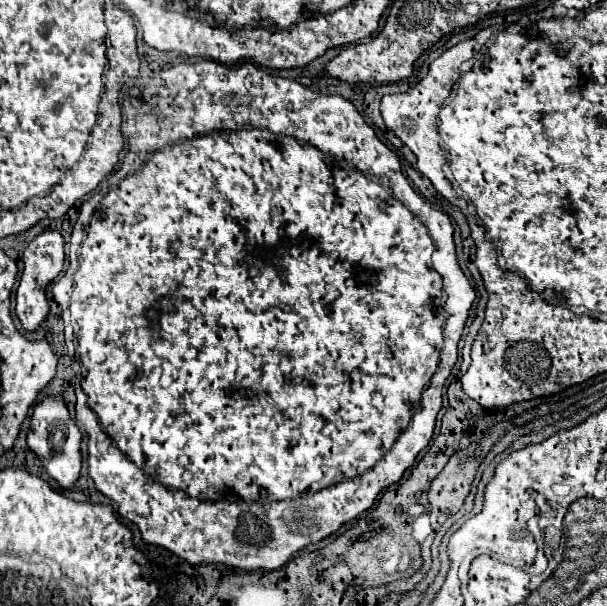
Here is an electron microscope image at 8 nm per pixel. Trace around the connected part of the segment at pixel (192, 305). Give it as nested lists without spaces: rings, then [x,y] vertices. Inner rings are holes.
[[[213,60],[167,68],[151,78],[147,92],[151,92],[151,98],[153,98],[153,110],[151,110],[153,122],[149,122],[149,128],[145,130],[145,134],[137,134],[137,130],[129,130],[131,150],[126,154],[121,168],[99,184],[101,195],[93,196],[81,205],[70,239],[69,259],[75,257],[75,260],[69,260],[69,267],[73,269],[68,269],[64,276],[59,276],[51,287],[54,300],[62,308],[62,319],[65,322],[71,320],[74,331],[75,354],[70,358],[75,376],[71,384],[73,386],[74,380],[80,381],[80,387],[87,394],[87,397],[82,397],[81,389],[75,391],[77,398],[75,412],[76,421],[81,422],[81,428],[85,428],[85,432],[89,434],[89,476],[107,498],[117,502],[117,512],[139,526],[141,536],[147,544],[163,546],[191,564],[221,562],[241,570],[259,570],[259,568],[277,570],[303,546],[327,538],[329,534],[337,532],[345,522],[353,520],[355,516],[371,508],[377,494],[389,484],[399,482],[403,472],[417,458],[417,454],[429,444],[433,436],[437,412],[443,406],[441,390],[447,376],[451,374],[451,368],[457,362],[457,344],[463,336],[463,328],[469,316],[469,308],[475,300],[475,292],[457,264],[453,226],[449,216],[431,208],[431,203],[413,190],[413,186],[405,180],[401,172],[399,156],[377,138],[373,128],[345,98],[323,96],[293,80],[275,78],[265,70],[257,68],[253,62],[245,62],[237,70]],[[311,146],[319,148],[323,154],[341,158],[345,162],[323,156],[319,150],[313,150]],[[135,154],[147,162],[135,166]],[[443,290],[449,296],[445,302],[445,310],[449,318],[443,310]],[[303,492],[315,492],[315,494],[305,500],[287,500]]]

